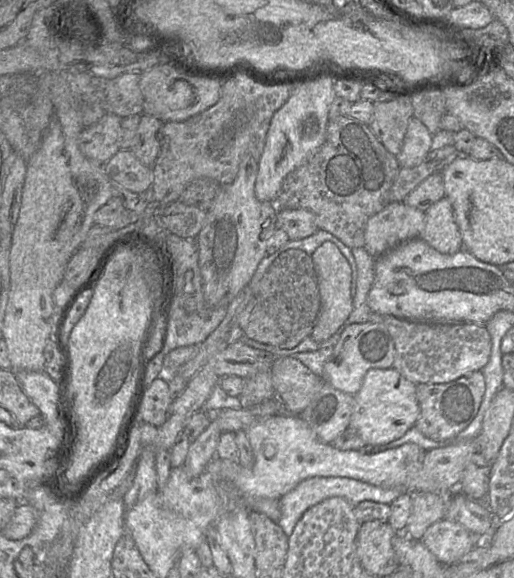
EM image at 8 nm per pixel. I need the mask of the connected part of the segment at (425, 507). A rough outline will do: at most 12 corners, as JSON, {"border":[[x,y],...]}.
{"border":[[411,493],[406,534],[420,541],[427,528],[445,519],[445,498]]}

